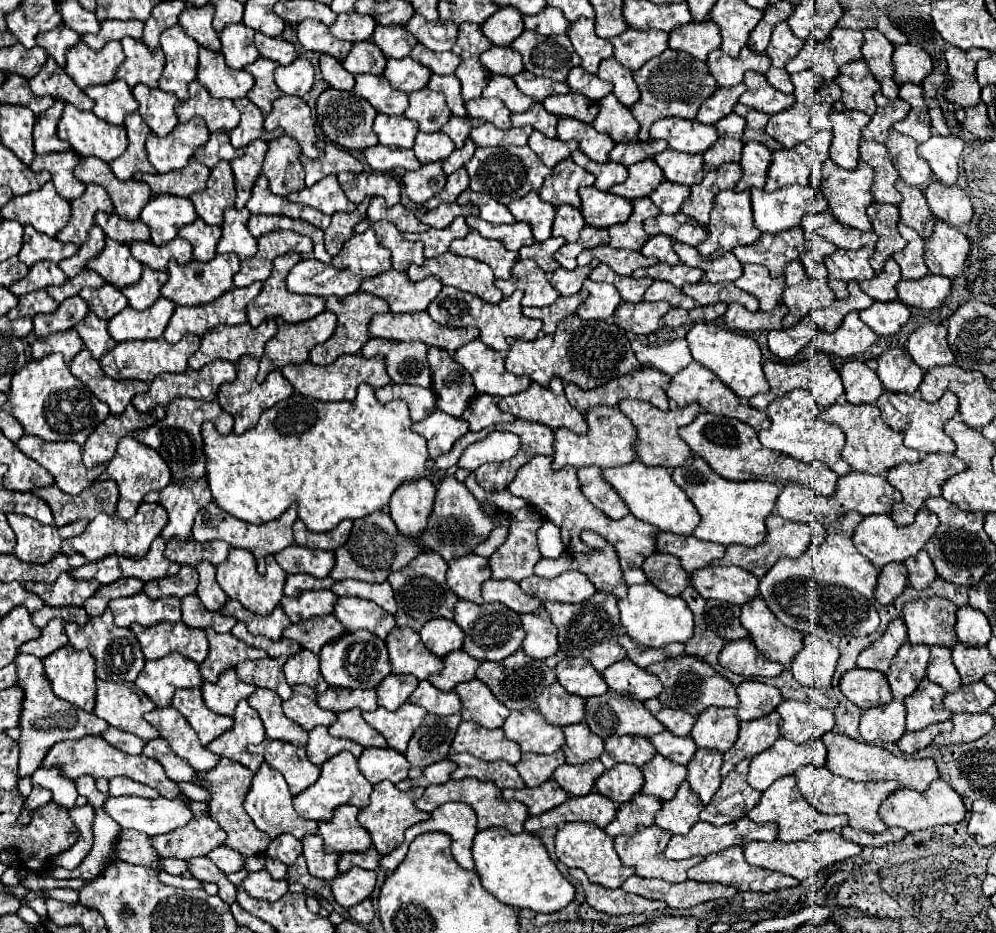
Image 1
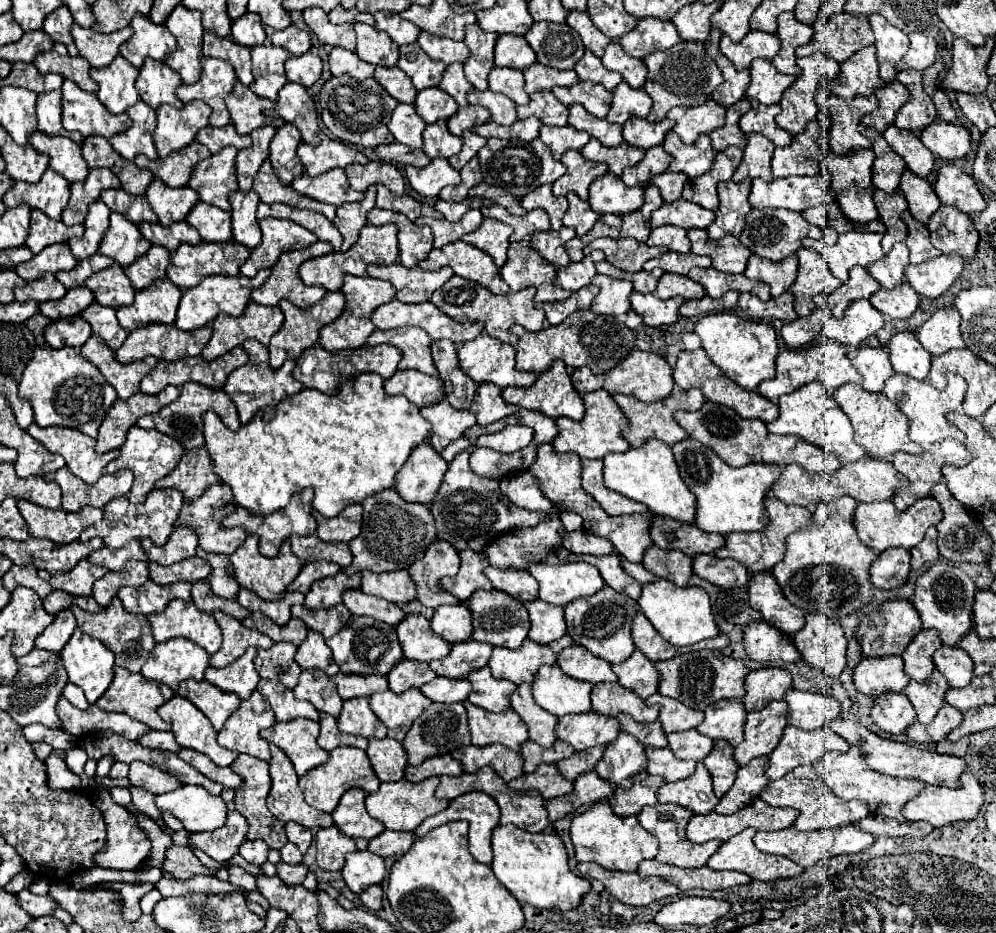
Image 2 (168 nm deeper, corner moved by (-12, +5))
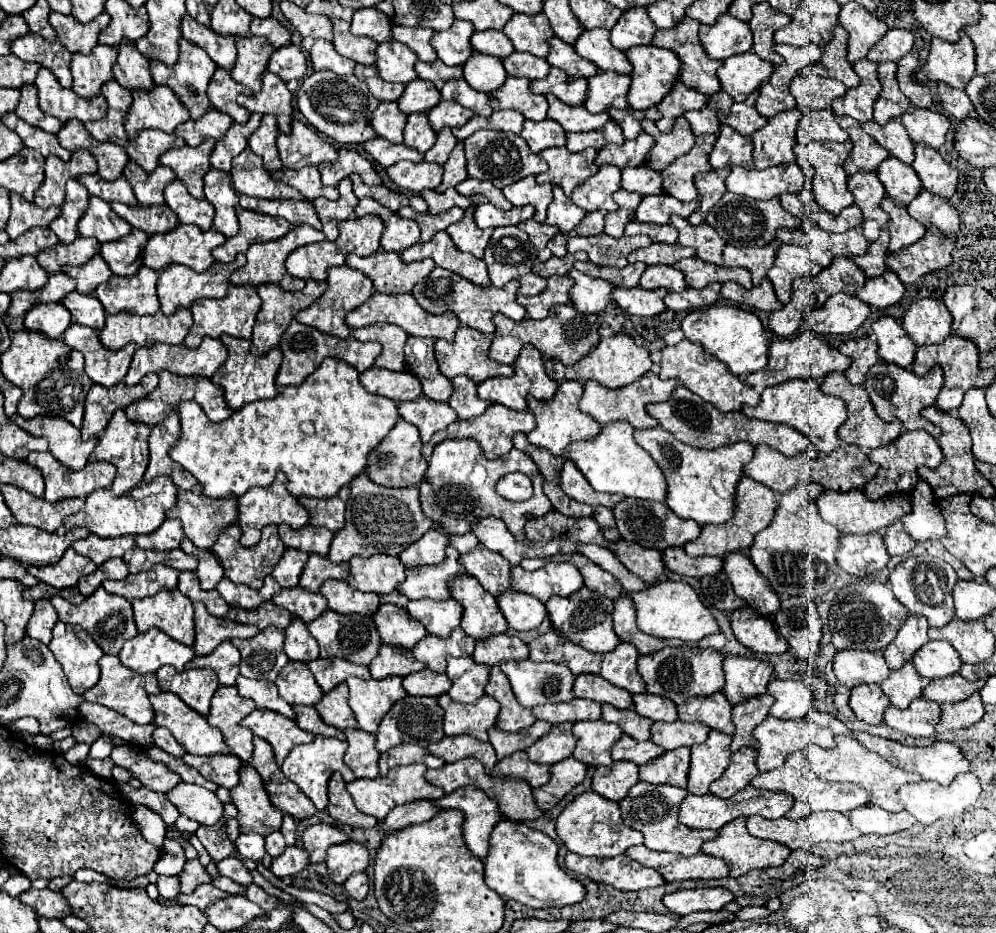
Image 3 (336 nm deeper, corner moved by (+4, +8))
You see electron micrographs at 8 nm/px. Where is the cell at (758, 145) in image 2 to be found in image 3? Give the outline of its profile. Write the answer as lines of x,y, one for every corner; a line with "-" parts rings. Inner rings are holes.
720,125
720,135
708,155
708,161
714,169
726,165
740,165
744,169
754,169
752,165
752,139
736,133
728,125

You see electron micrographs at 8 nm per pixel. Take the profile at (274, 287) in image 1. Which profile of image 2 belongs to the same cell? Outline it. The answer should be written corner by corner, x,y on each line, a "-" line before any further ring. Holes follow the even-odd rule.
318,240
308,248
290,250
282,254
264,286
252,292
252,300
262,306
278,306
280,300
290,300
294,306
308,310
310,306
314,306
324,298
326,290
320,286
306,286
298,276
298,268
304,260
324,256
328,252
332,252
332,246

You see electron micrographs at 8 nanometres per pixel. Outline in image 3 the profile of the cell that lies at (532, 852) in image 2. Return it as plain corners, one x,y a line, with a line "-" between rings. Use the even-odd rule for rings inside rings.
500,821
490,837
490,853
484,859
486,885
504,899
518,901
528,907
564,907
580,903
586,887
570,877
558,865
558,845
542,831
536,831
520,821

